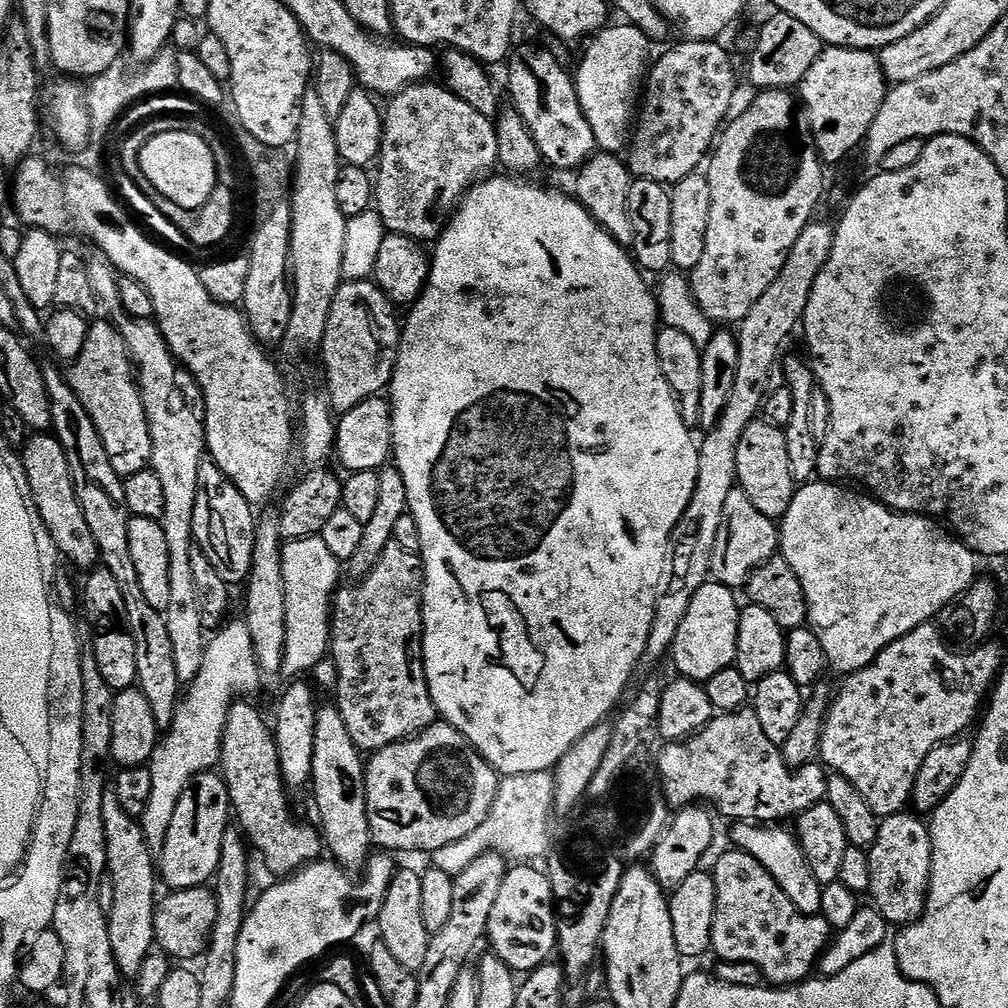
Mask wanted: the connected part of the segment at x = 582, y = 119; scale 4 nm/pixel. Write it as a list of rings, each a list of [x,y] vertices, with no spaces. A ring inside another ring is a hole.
[[[524,44],[513,47],[510,59],[507,61],[508,68],[508,92],[512,95],[511,107],[526,122],[538,150],[542,153],[545,161],[556,168],[579,169],[597,151],[597,143],[594,132],[591,130],[590,122],[587,121],[586,114],[579,102],[579,94],[576,93],[576,82],[573,73],[563,68],[556,61],[556,56],[552,52],[547,52],[544,48],[535,48],[532,44]]]

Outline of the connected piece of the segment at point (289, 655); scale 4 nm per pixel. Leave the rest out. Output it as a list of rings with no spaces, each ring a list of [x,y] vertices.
[[[320,535],[289,540],[282,554],[282,578],[286,586],[286,650],[285,677],[300,678],[330,652],[332,639],[332,602],[340,580],[341,561],[330,554]]]

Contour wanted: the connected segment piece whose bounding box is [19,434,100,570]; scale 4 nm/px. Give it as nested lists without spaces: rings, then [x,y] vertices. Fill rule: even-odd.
[[[55,434],[29,435],[19,457],[26,474],[26,482],[30,482],[34,506],[38,506],[38,514],[42,514],[42,522],[57,553],[63,559],[65,556],[73,564],[73,569],[95,569],[100,564],[98,542],[94,542],[94,533],[86,522],[86,514],[82,514],[82,506],[74,490],[74,478],[70,474],[70,458],[66,458],[66,450],[62,450],[60,439]]]

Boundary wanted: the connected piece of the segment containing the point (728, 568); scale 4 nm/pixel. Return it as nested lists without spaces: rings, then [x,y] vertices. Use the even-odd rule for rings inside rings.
[[[737,486],[727,496],[726,507],[722,510],[722,526],[718,526],[712,551],[711,579],[733,590],[743,589],[754,570],[777,555],[779,547],[780,529],[777,521],[762,514],[762,510],[758,510],[758,506],[754,506],[754,502],[750,502],[750,498],[746,498],[746,494]]]

